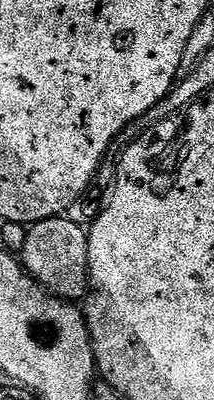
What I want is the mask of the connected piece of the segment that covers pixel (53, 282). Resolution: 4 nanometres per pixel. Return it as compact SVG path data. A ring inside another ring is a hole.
M72 217L48 218L42 222L32 223L25 235L23 248L19 251L19 261L24 267L25 273L38 285L44 287L50 295L64 300L86 297L89 284L89 236L86 227L75 224Z

